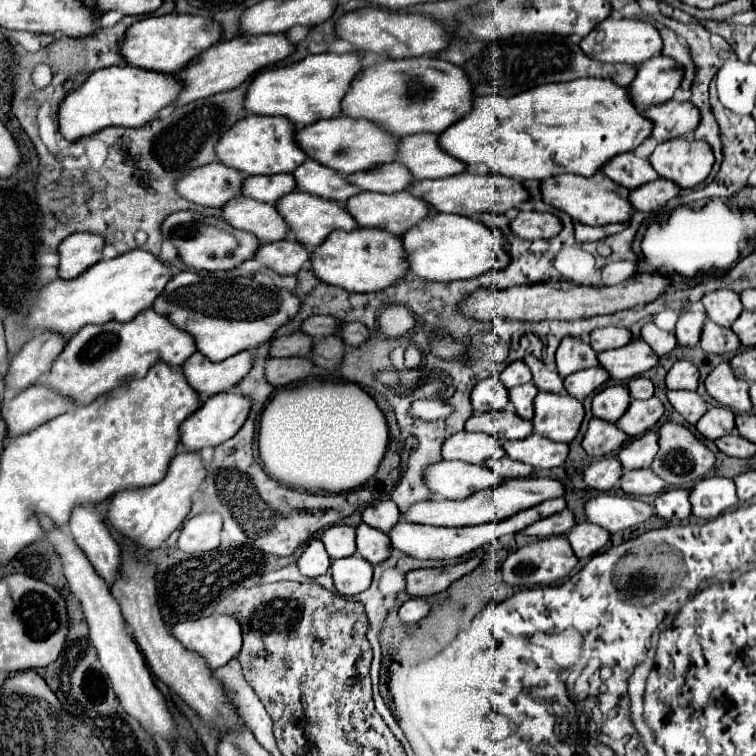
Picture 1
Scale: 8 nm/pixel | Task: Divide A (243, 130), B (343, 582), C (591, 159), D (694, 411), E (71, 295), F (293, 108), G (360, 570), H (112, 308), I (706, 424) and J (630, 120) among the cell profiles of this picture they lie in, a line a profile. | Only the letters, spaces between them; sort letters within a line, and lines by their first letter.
A
B G
C J
D
E H
F
I

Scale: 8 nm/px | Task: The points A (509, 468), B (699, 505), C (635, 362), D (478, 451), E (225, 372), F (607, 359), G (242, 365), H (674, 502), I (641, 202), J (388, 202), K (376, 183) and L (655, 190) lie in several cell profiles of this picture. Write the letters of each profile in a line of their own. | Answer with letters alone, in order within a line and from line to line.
A
B
C F
D
E G
H
I L
J
K

